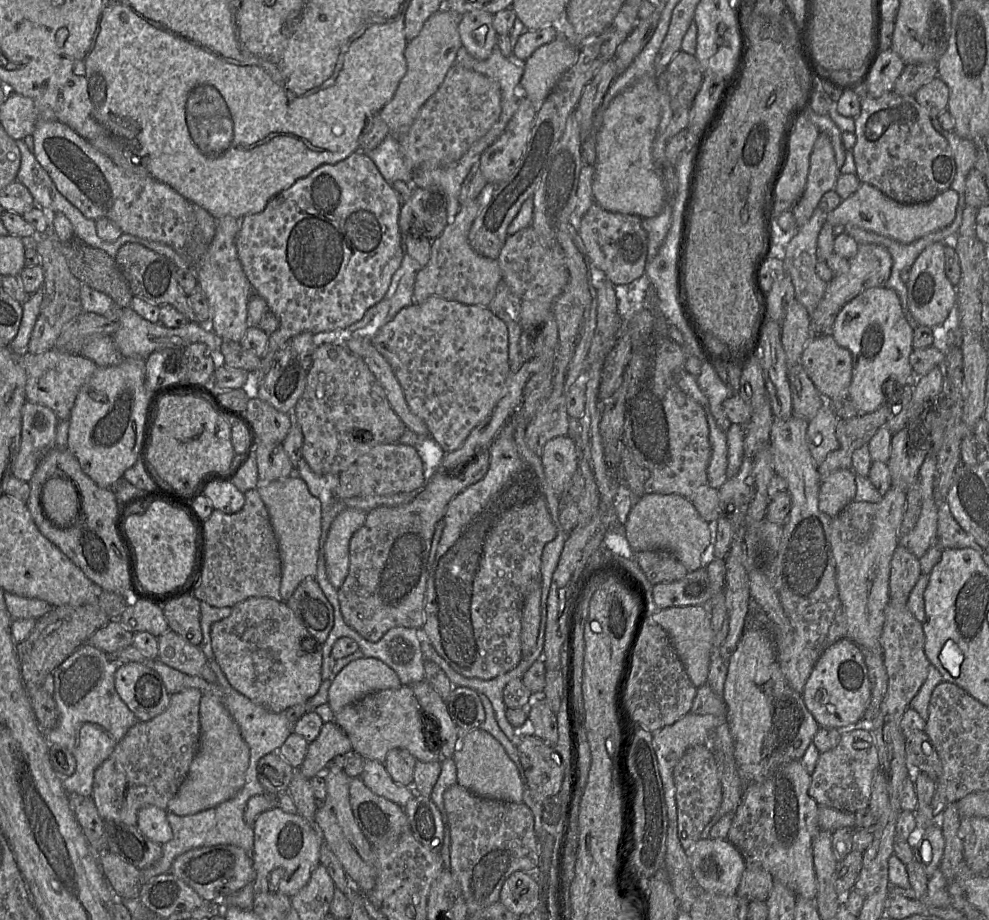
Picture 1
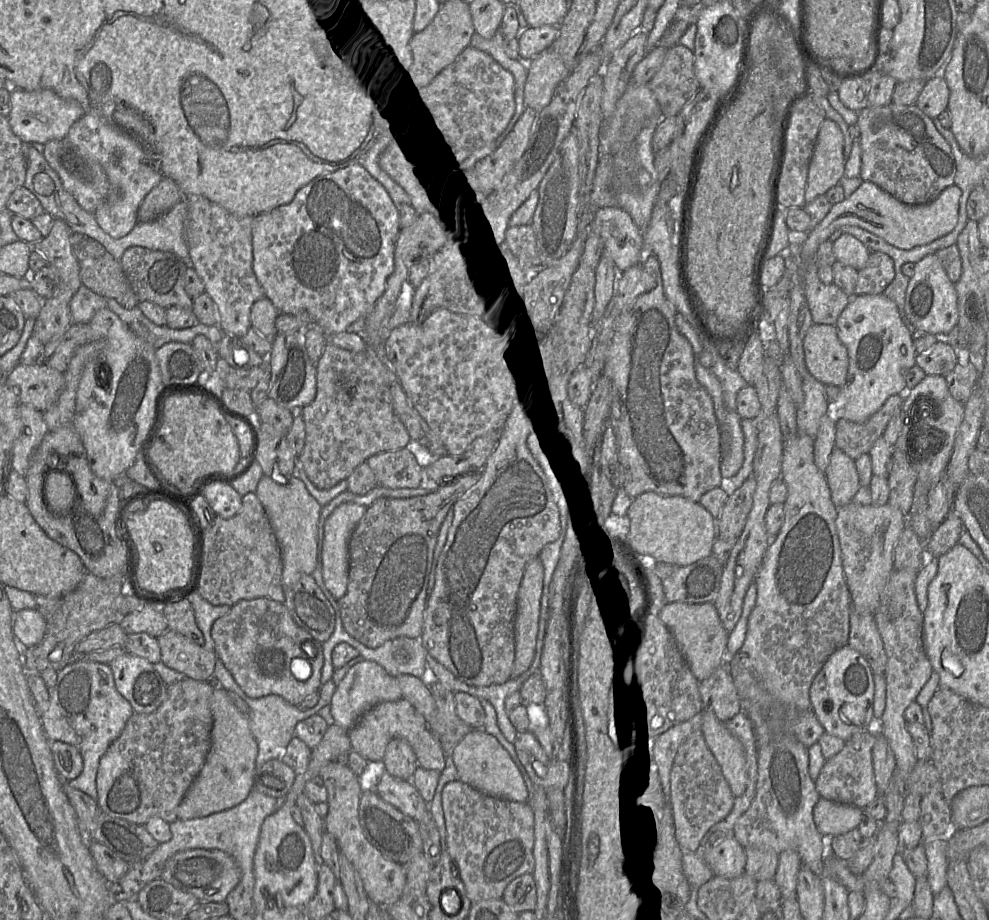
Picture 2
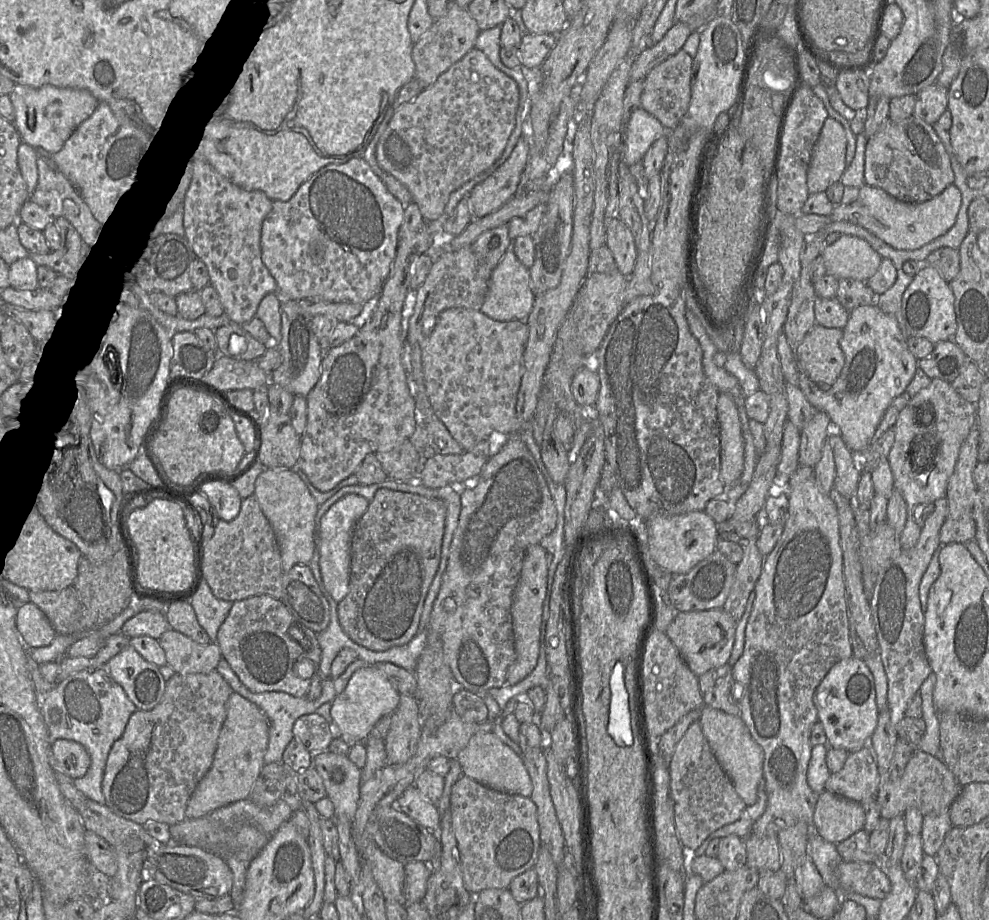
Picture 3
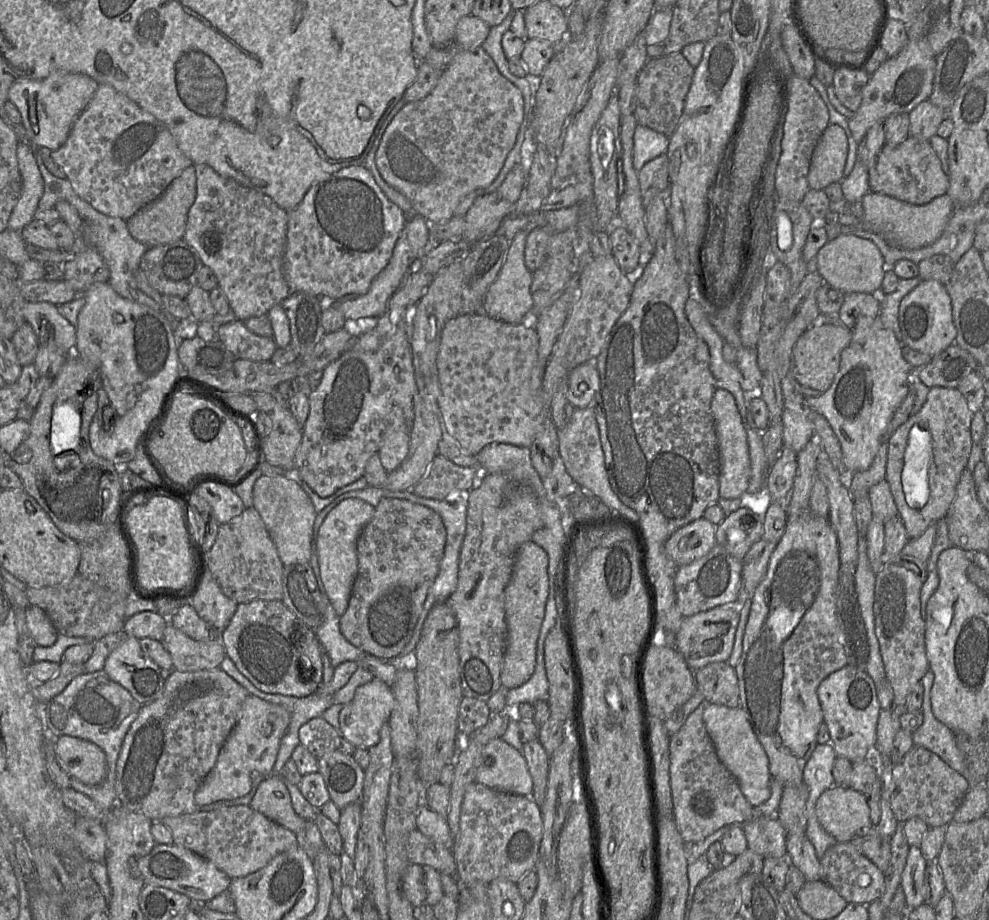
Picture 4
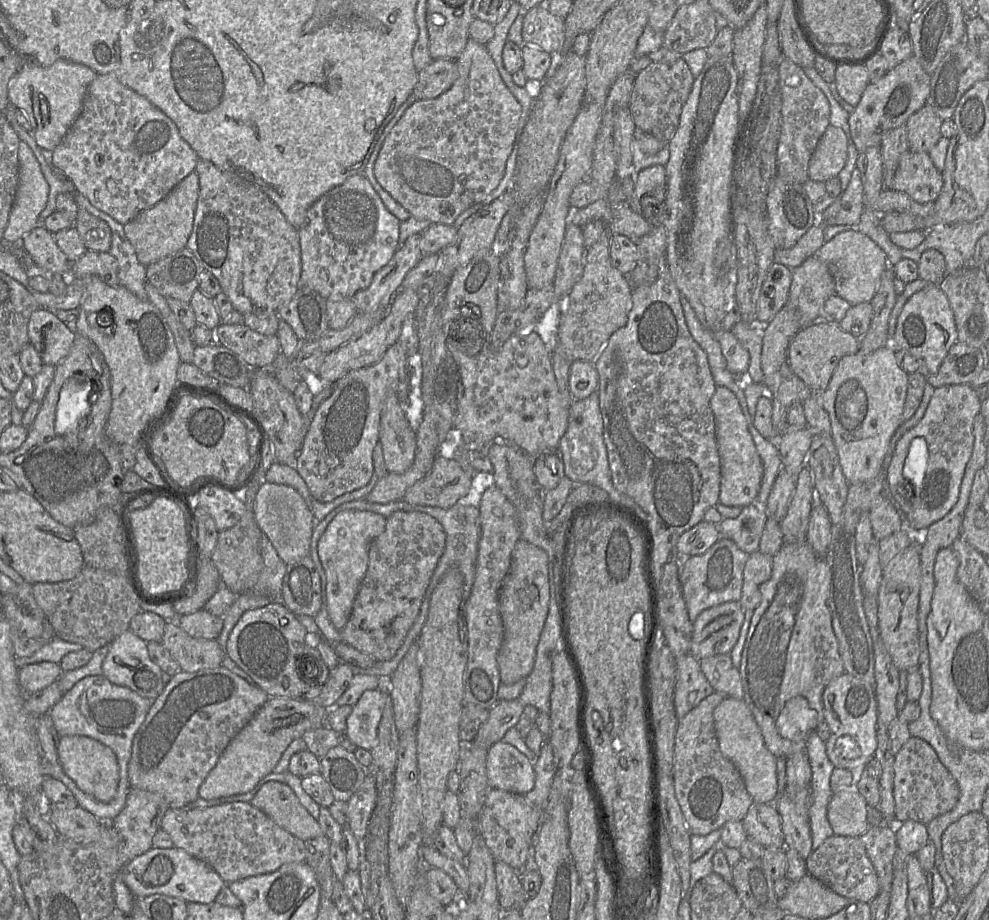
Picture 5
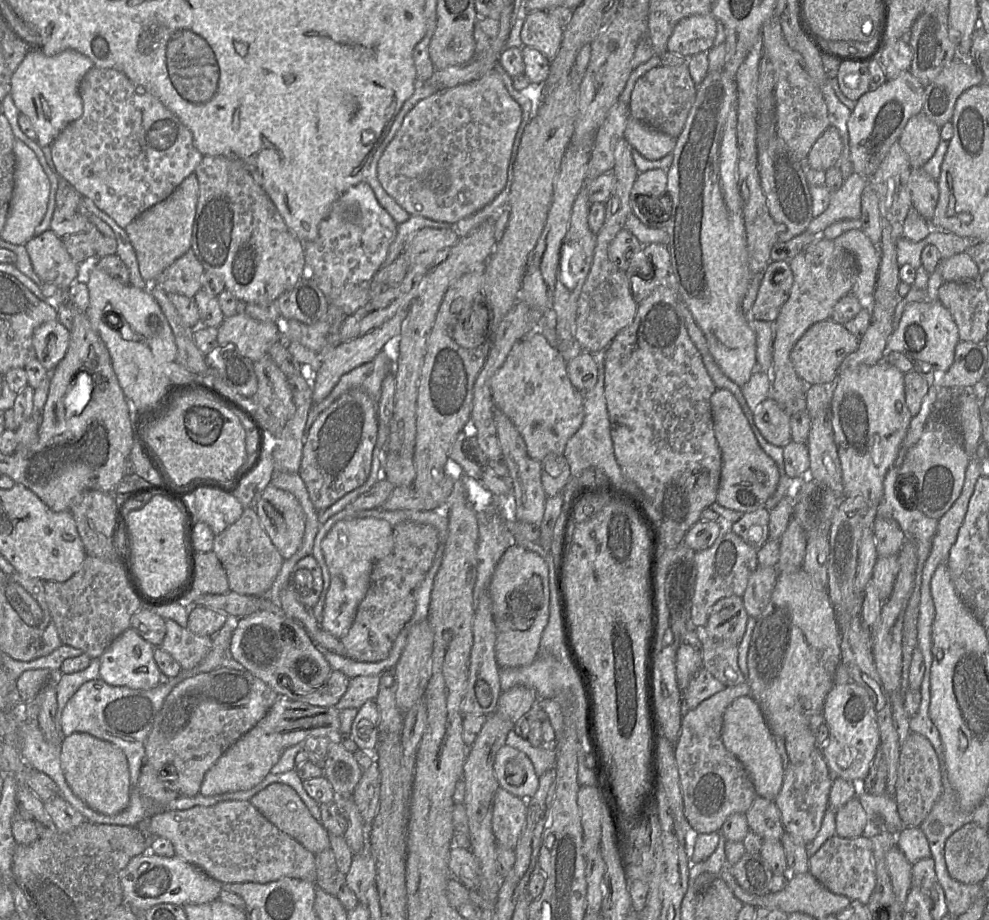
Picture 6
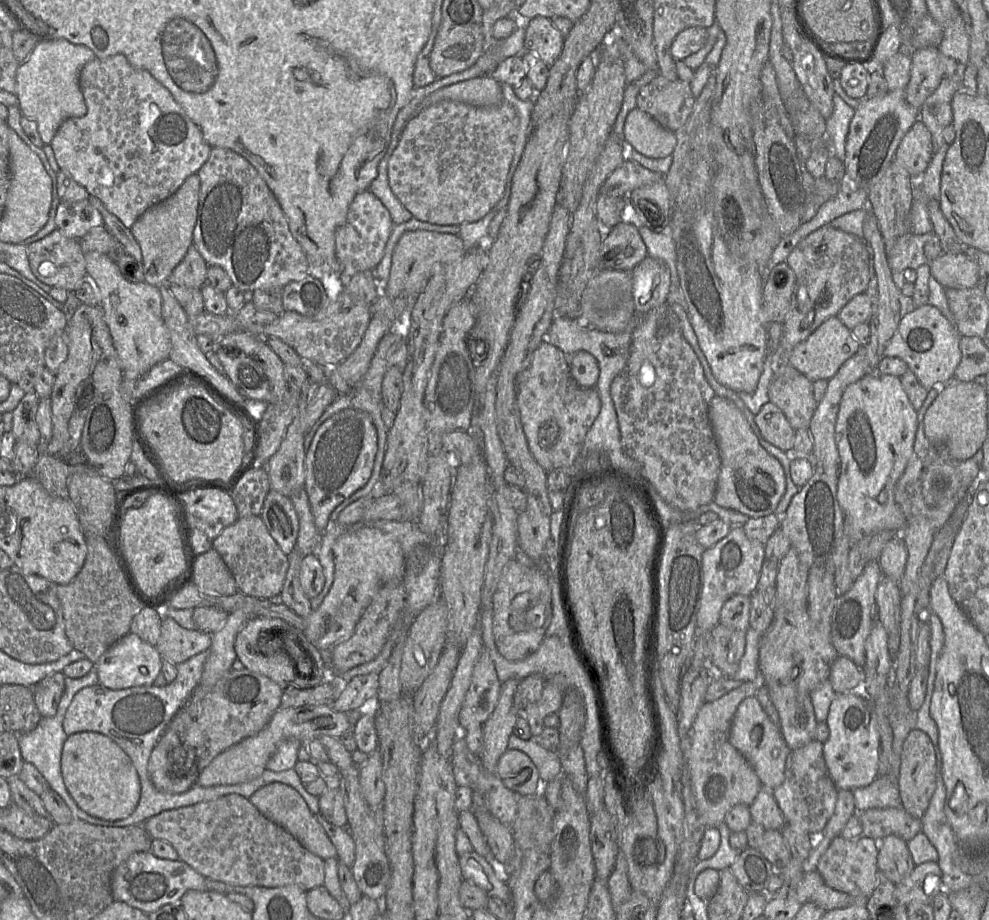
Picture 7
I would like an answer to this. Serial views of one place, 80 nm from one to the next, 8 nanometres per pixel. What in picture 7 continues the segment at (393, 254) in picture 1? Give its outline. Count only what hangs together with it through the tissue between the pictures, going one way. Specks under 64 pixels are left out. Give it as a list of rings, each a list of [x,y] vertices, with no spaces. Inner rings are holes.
[[[370,190],[360,192],[350,204],[347,219],[335,233],[335,253],[341,272],[353,276],[358,272],[372,271],[384,256],[384,248],[394,223],[387,208]]]

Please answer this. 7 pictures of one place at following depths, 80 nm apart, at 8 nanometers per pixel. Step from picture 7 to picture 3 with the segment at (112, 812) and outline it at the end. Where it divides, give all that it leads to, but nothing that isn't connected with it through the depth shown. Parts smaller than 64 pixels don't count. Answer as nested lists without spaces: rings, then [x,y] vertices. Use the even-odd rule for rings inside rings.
[[[66,739],[53,740],[50,746],[54,770],[76,779],[88,771],[91,759],[83,745]]]

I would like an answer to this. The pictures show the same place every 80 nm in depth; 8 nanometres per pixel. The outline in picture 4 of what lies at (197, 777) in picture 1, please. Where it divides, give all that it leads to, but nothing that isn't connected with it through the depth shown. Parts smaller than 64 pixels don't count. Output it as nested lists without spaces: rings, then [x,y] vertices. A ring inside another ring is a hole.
[[[248,695],[239,711],[238,720],[225,740],[217,761],[197,789],[197,807],[220,800],[232,800],[248,794],[273,772],[280,741],[290,723],[290,713],[281,705]]]

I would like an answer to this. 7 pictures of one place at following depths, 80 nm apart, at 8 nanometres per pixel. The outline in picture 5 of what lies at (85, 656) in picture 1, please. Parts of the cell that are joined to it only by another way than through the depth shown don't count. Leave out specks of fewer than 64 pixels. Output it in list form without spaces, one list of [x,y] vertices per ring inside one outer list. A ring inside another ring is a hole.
[[[100,674],[79,680],[49,710],[59,737],[89,737],[110,748],[115,754],[119,766],[119,784],[117,793],[110,802],[104,803],[94,799],[81,791],[66,774],[62,777],[65,785],[83,806],[99,816],[109,817],[109,821],[112,821],[126,804],[130,791],[128,762],[131,757],[132,741],[153,702],[154,699],[139,696],[126,687],[113,684]]]

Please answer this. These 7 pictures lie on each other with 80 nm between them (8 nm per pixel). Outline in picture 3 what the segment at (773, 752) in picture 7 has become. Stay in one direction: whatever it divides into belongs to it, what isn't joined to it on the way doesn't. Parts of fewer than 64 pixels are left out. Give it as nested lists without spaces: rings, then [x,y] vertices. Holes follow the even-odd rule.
[[[703,706],[700,724],[711,750],[720,766],[730,778],[735,791],[748,806],[757,800],[760,780],[763,778],[763,750],[752,738],[740,715],[731,715],[711,706]]]

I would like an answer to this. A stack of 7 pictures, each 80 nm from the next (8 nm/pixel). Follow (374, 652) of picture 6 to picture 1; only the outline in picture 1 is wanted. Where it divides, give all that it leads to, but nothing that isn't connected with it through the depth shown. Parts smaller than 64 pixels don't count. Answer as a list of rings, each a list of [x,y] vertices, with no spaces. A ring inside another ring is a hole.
[[[486,448],[459,471],[438,470],[428,474],[421,491],[409,503],[395,507],[380,506],[366,514],[365,522],[350,539],[349,571],[342,586],[337,590],[345,623],[363,638],[377,642],[388,630],[398,626],[421,630],[424,623],[427,580],[431,570],[430,549],[436,524],[443,519],[449,502],[457,494],[485,476],[489,460],[490,450]]]

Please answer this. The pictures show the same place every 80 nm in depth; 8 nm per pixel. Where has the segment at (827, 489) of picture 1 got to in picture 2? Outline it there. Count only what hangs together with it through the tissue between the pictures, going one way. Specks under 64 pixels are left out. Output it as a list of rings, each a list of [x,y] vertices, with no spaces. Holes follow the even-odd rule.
[[[835,447],[824,475],[834,506],[839,509],[851,503],[860,486],[855,460]]]

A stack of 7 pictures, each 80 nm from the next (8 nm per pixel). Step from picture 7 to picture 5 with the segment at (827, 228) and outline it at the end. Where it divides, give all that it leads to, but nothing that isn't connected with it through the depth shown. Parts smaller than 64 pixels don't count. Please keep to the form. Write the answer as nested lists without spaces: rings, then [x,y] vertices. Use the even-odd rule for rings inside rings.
[[[816,255],[807,258],[801,265],[792,269],[792,284],[789,297],[783,308],[768,323],[764,334],[764,342],[761,354],[761,367],[763,382],[767,388],[767,395],[770,395],[773,402],[772,422],[774,429],[781,430],[781,434],[787,429],[787,415],[790,407],[797,401],[804,402],[811,393],[810,388],[793,373],[788,362],[788,347],[794,336],[803,328],[813,324],[813,320],[820,317],[826,300],[836,293],[836,284],[829,266],[819,260]]]

